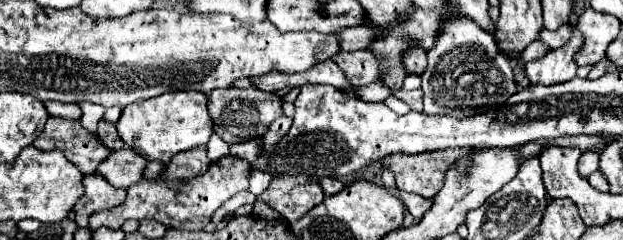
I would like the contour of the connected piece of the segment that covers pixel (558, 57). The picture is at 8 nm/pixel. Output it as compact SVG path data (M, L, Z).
M571 26L571 38L565 46L557 48L557 50L549 50L543 58L527 62L525 70L527 70L527 78L531 84L561 84L567 82L575 76L577 72L577 64L573 60L573 54L581 48L583 36L579 32L577 26Z

